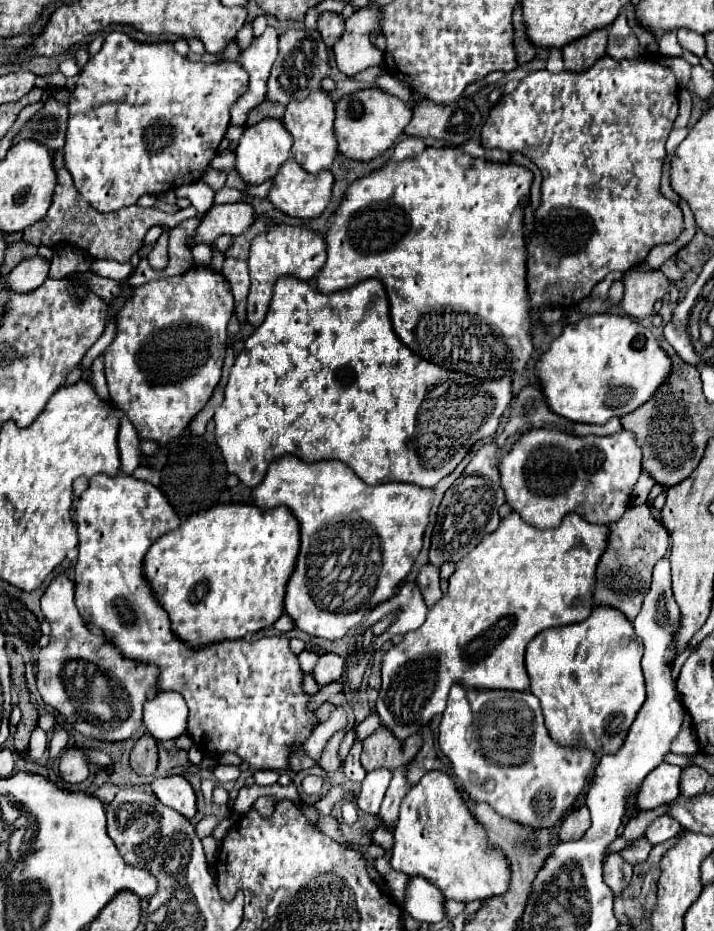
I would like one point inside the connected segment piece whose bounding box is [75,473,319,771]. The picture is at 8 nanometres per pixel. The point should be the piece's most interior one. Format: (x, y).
(245, 697)

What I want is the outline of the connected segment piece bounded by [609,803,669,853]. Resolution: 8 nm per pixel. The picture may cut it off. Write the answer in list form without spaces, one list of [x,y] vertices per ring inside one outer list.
[[[665,803],[665,805],[657,807],[657,809],[651,809],[651,811],[639,811],[637,815],[633,815],[633,817],[627,821],[627,825],[625,825],[623,835],[619,835],[619,837],[613,841],[613,845],[609,847],[609,853],[617,853],[617,851],[625,849],[627,843],[631,843],[631,841],[643,837],[645,829],[653,823],[653,819],[657,819],[659,815],[663,815],[663,813],[667,813],[667,811],[669,811],[669,805]]]

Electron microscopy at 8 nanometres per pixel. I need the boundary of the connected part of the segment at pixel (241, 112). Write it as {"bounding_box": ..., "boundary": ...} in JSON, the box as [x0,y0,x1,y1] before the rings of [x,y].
{"bounding_box":[231,27,279,125],"boundary":[[[267,27],[261,37],[255,37],[251,47],[247,47],[237,59],[243,63],[245,71],[249,71],[249,91],[239,99],[237,107],[233,107],[231,125],[243,125],[247,113],[257,107],[267,95],[267,79],[269,71],[279,55],[279,33],[275,27]]]}

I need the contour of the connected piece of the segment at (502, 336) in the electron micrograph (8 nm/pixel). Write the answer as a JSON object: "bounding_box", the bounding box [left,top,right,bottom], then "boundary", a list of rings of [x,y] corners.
{"bounding_box":[315,147,533,379],"boundary":[[[427,147],[423,153],[419,153],[413,159],[405,159],[399,163],[389,163],[383,169],[377,169],[369,173],[367,177],[357,179],[349,185],[347,197],[339,207],[339,215],[335,213],[335,223],[327,231],[327,263],[315,277],[315,287],[321,293],[335,293],[345,287],[353,287],[369,277],[379,279],[389,297],[391,305],[391,323],[399,339],[419,357],[451,369],[461,371],[465,375],[481,377],[481,379],[499,379],[503,375],[515,375],[523,373],[527,361],[533,353],[533,341],[531,341],[531,325],[533,315],[529,307],[529,293],[527,293],[527,241],[523,231],[523,211],[529,205],[529,187],[533,183],[533,173],[527,167],[515,165],[515,163],[491,163],[479,157],[471,157],[463,153],[459,147]]]}

